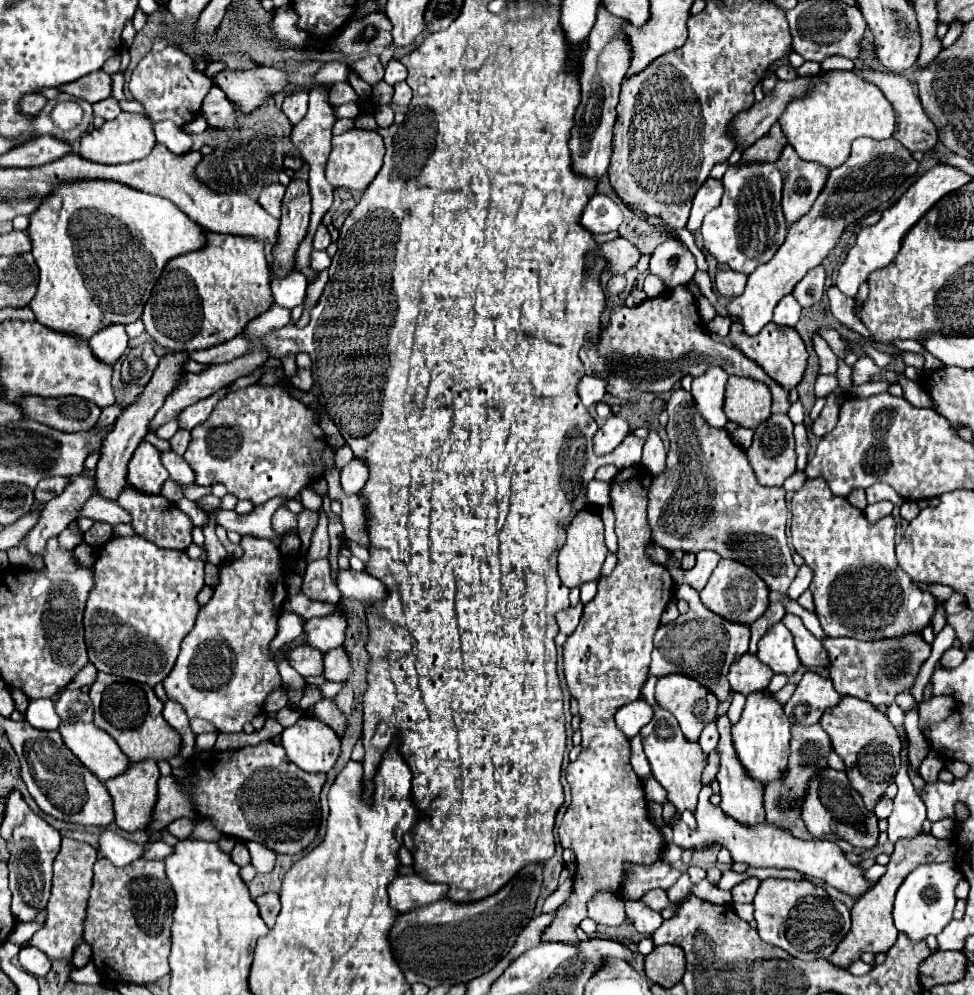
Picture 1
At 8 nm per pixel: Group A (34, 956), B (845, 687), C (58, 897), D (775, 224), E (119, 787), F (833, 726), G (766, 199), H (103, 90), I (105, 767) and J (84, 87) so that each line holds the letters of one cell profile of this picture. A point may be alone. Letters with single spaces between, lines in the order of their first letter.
A
B
C
D G
E
F
H J
I

